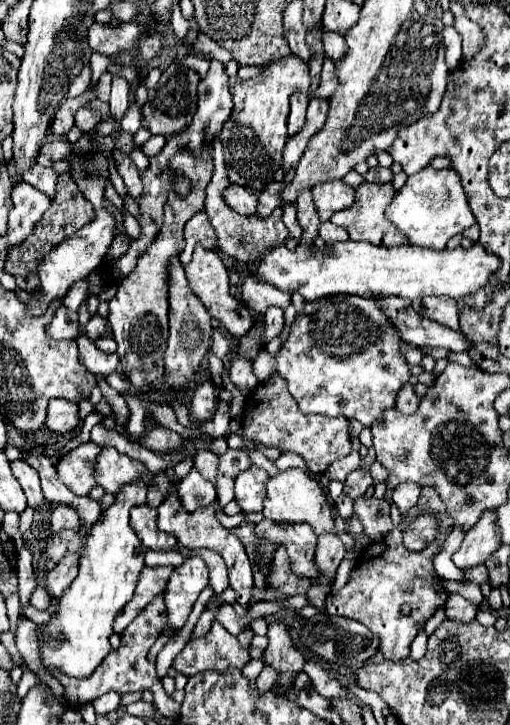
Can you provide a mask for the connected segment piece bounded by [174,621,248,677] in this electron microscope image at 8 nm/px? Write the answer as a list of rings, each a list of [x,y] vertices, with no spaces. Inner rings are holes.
[[[214,621],[204,637],[188,641],[184,651],[174,659],[174,669],[192,677],[198,671],[228,671],[228,667],[244,667],[246,663],[248,647],[242,647],[234,635]]]

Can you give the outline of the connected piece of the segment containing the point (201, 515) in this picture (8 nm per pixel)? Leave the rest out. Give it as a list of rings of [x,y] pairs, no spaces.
[[[170,493],[166,497],[166,501],[158,507],[158,529],[164,531],[164,533],[170,533],[178,539],[178,543],[186,549],[212,549],[216,553],[222,555],[222,559],[226,561],[228,565],[228,579],[230,579],[230,587],[236,591],[236,603],[242,605],[242,607],[248,607],[250,605],[250,591],[252,591],[252,569],[250,569],[250,561],[244,553],[244,547],[240,545],[240,541],[220,525],[220,521],[216,519],[216,513],[214,513],[214,503],[210,503],[208,507],[204,509],[198,509],[194,513],[188,513],[184,511],[184,507],[180,505],[178,501],[178,495],[176,493]]]

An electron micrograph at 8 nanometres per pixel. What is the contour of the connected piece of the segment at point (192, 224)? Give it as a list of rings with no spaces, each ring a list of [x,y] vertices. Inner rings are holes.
[[[204,211],[196,213],[184,227],[184,237],[186,237],[186,247],[184,251],[180,253],[180,261],[182,265],[188,265],[190,263],[190,257],[192,257],[192,251],[194,251],[194,245],[202,245],[204,249],[212,249],[214,243],[216,243],[216,231],[212,229],[210,221],[208,221],[208,215]]]

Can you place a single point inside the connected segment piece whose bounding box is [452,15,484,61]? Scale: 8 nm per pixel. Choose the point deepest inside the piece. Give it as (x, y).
(472, 38)

